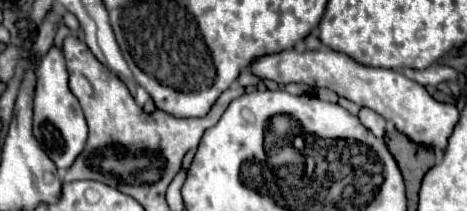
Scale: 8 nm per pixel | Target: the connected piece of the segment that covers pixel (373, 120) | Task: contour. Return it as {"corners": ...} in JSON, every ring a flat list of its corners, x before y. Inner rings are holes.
{"corners":[[360,108,358,118,360,118,360,122,362,122,376,138,384,138,384,132,386,132,386,120,384,120,380,114,372,112,370,108]]}

